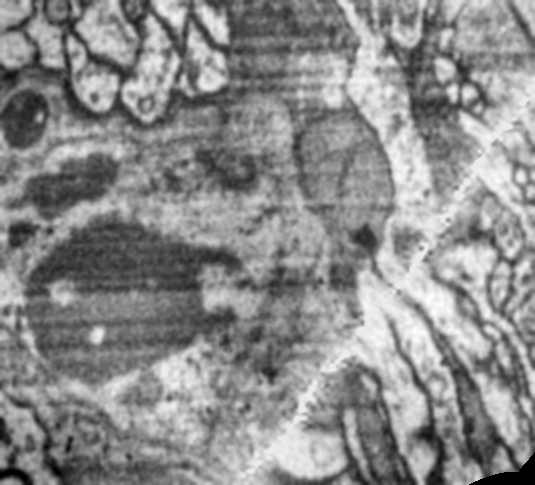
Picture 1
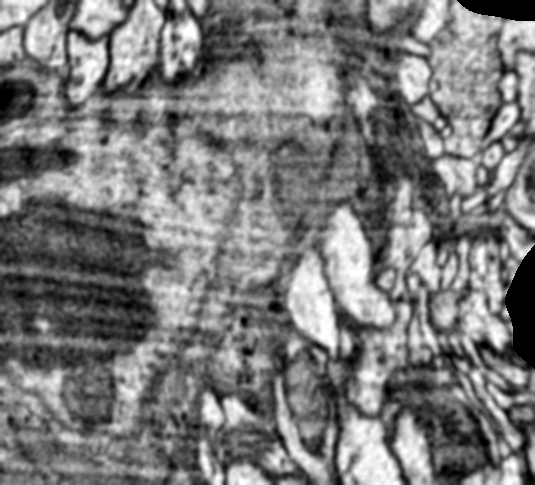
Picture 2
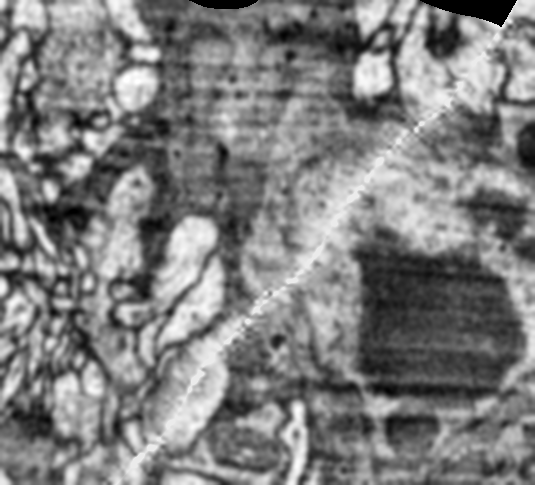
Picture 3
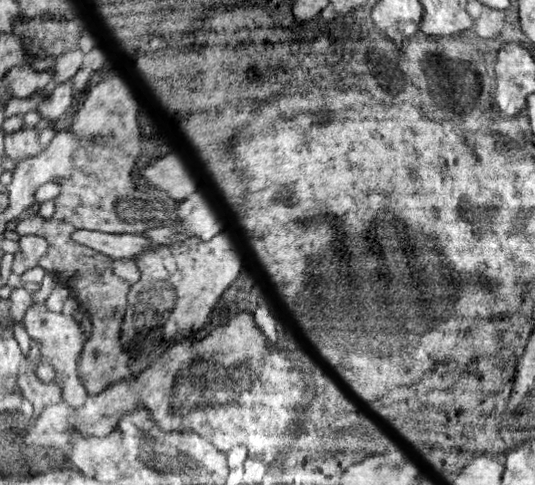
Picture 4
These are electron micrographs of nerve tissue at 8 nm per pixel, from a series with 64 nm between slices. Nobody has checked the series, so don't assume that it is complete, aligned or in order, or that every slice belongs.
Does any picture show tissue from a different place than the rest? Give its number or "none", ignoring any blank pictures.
none

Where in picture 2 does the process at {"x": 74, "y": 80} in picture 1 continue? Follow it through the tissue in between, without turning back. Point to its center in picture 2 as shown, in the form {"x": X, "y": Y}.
{"x": 89, "y": 65}

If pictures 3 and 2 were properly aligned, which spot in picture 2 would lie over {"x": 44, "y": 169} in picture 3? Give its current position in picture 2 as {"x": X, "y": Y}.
{"x": 467, "y": 168}

